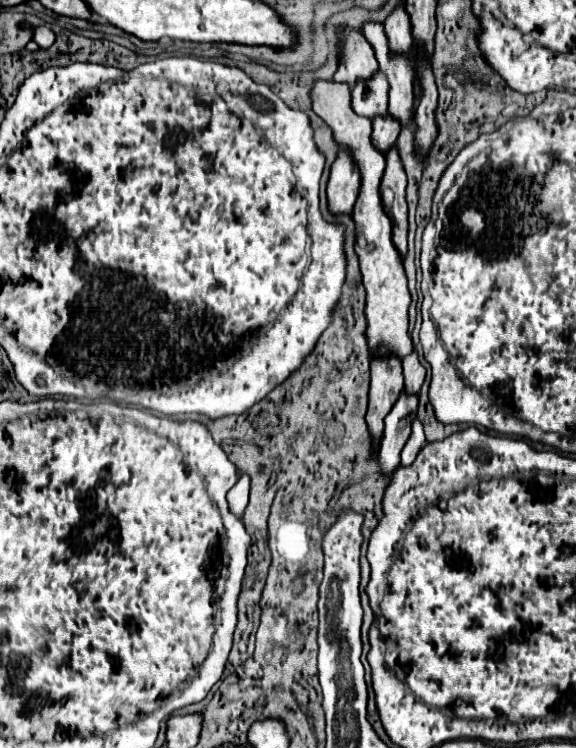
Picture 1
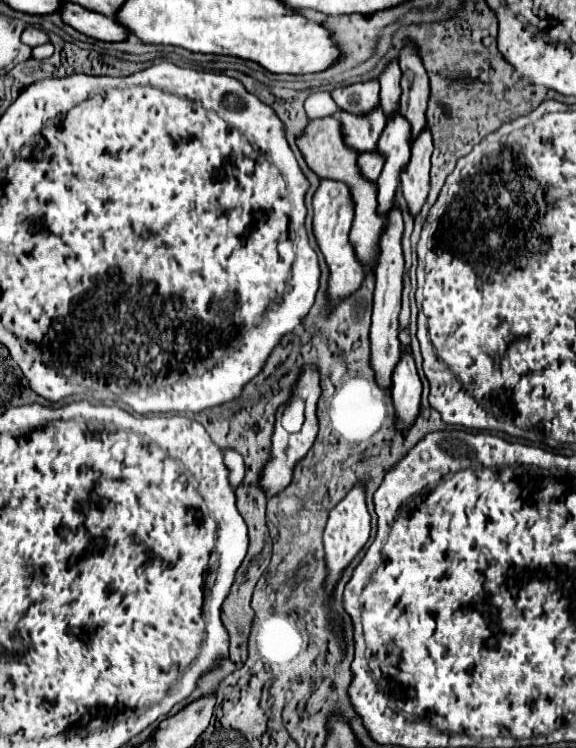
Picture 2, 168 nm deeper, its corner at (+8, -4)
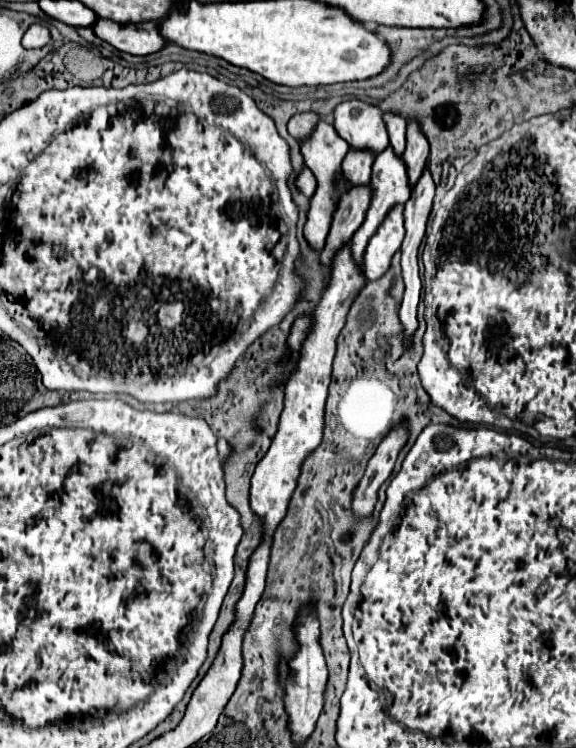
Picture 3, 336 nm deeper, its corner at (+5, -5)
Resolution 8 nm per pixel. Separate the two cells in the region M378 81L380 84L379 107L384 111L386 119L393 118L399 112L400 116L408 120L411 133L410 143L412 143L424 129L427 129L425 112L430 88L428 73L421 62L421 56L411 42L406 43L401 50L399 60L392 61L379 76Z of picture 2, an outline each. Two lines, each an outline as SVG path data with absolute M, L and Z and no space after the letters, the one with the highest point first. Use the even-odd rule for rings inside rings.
M407 42L401 50L398 61L402 71L398 112L409 122L412 143L427 129L425 112L430 93L429 77L421 62L421 56L411 42Z
M392 61L379 76L380 104L386 119L393 118L399 111L402 71L399 61Z

